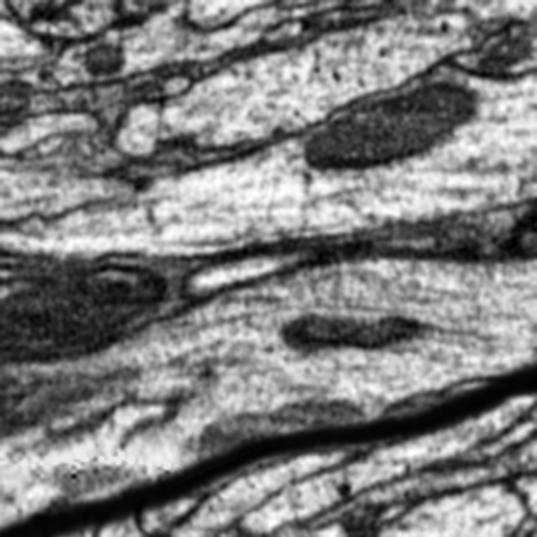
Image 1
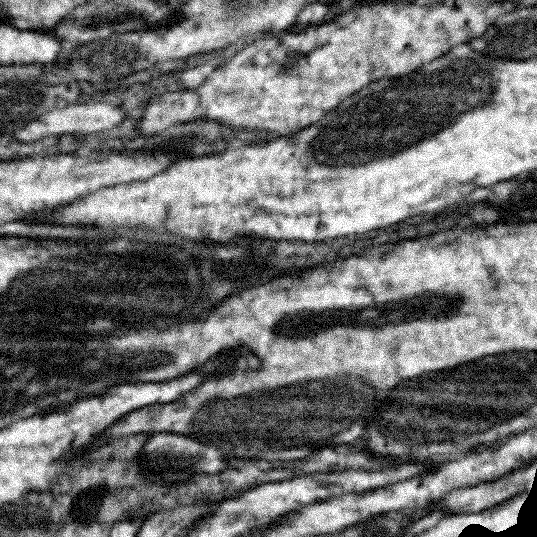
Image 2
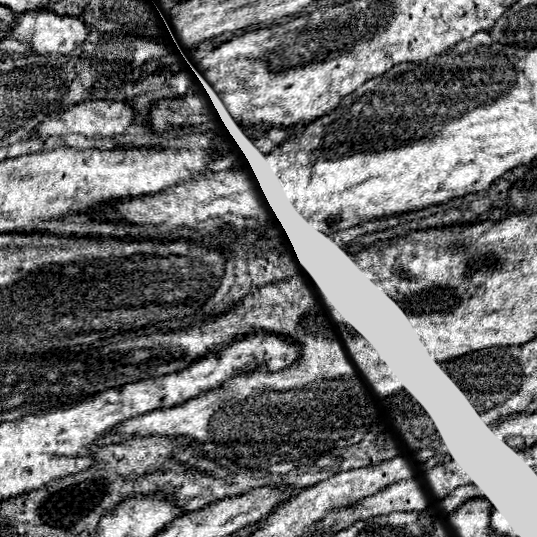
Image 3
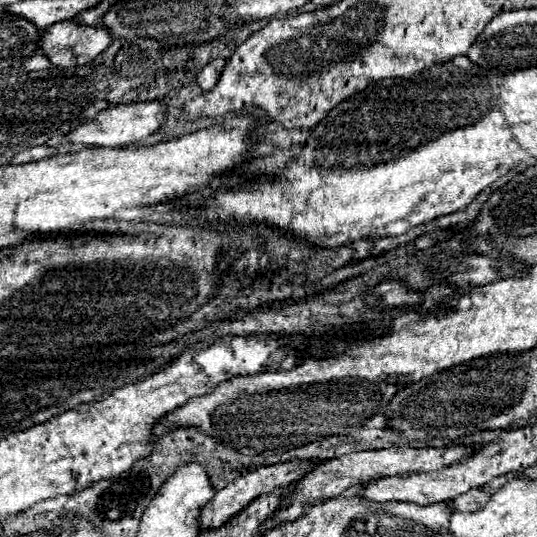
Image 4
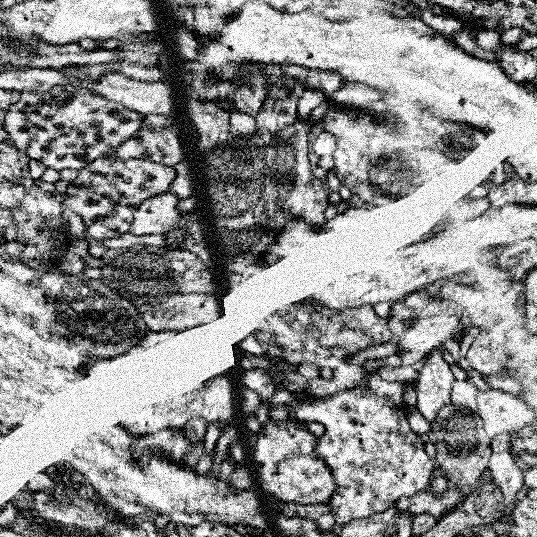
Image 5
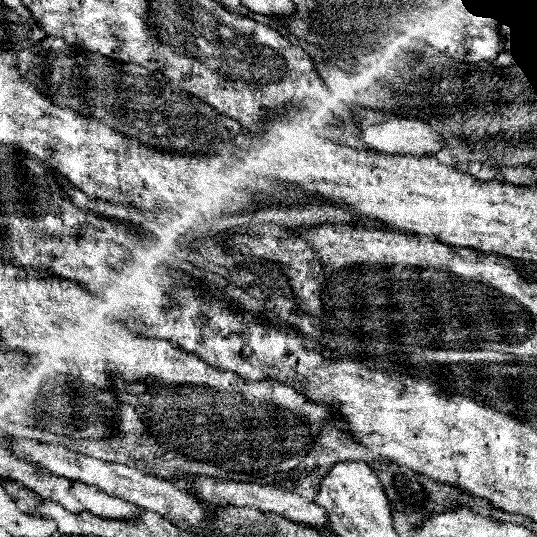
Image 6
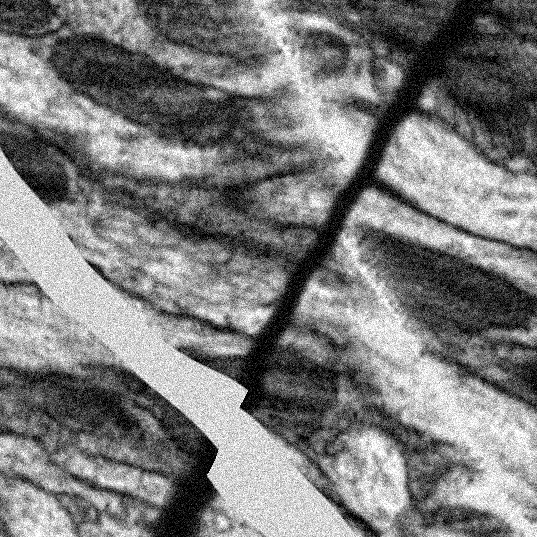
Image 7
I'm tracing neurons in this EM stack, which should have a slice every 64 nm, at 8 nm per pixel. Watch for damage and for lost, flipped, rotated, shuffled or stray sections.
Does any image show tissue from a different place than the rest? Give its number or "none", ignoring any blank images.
5

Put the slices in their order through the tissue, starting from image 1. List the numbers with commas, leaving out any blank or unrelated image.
1, 2, 3, 4, 6, 7

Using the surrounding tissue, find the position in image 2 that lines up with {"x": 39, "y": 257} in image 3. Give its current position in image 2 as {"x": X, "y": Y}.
{"x": 61, "y": 244}

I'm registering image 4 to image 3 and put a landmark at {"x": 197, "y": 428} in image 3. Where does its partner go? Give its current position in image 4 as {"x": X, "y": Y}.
{"x": 200, "y": 425}

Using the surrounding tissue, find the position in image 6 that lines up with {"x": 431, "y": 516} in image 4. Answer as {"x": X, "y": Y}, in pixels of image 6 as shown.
{"x": 78, "y": 526}

